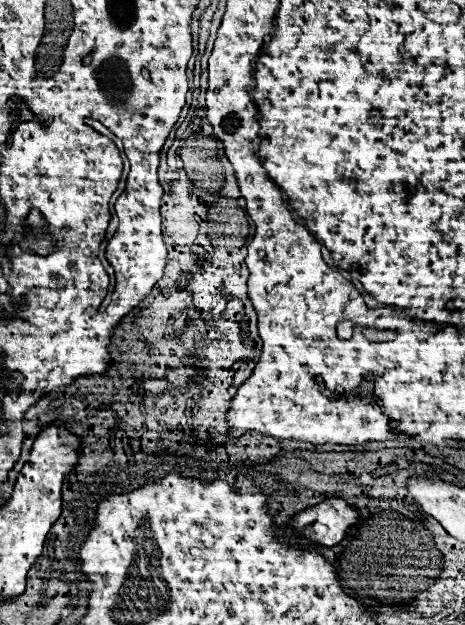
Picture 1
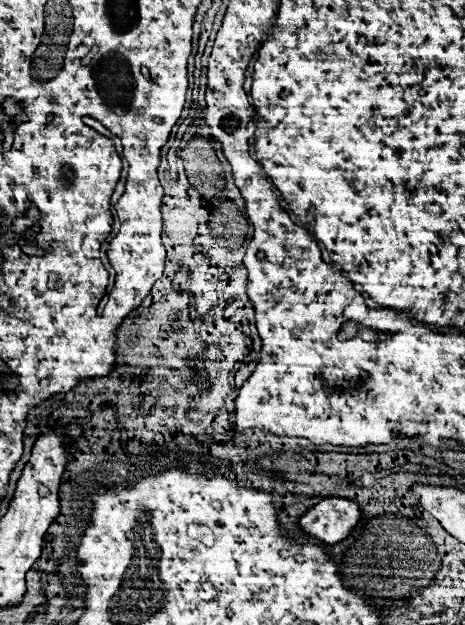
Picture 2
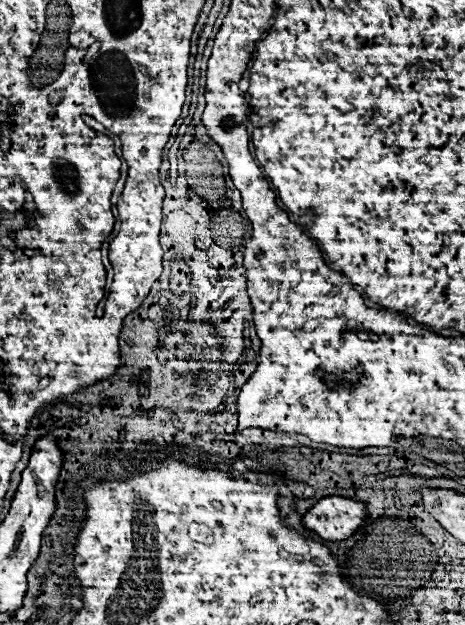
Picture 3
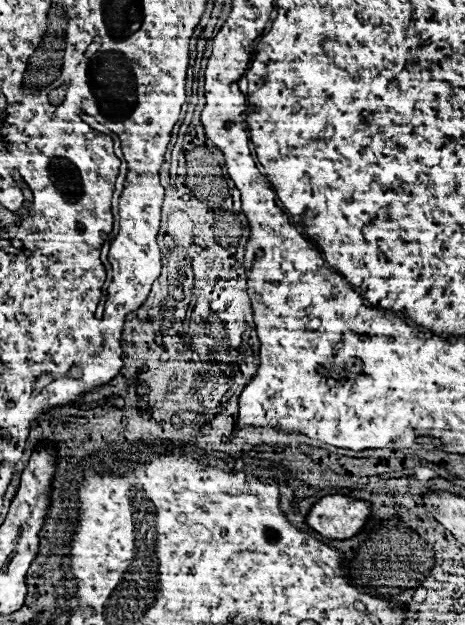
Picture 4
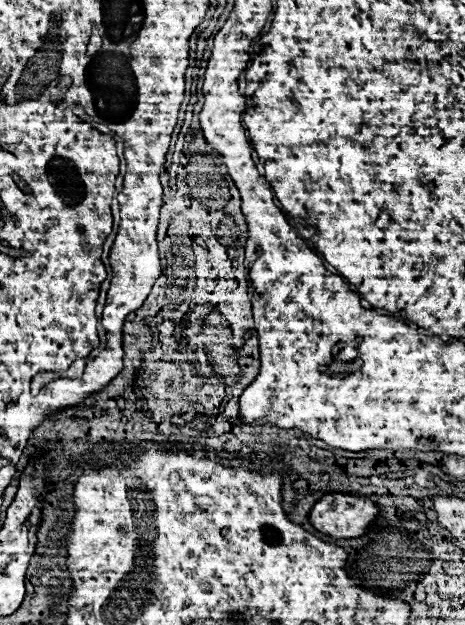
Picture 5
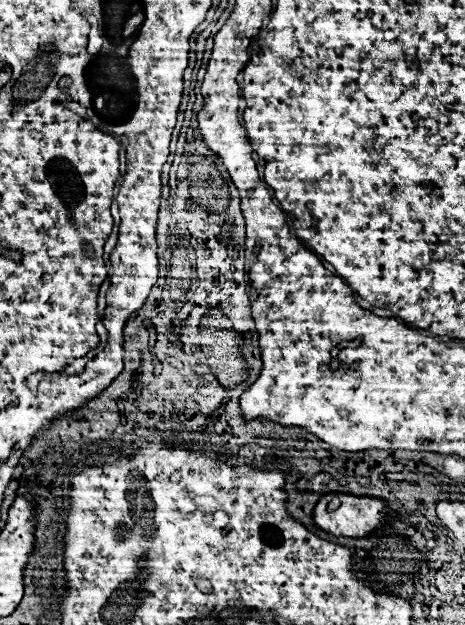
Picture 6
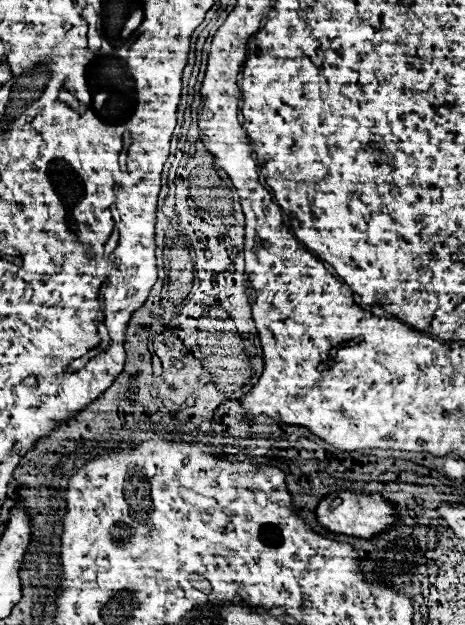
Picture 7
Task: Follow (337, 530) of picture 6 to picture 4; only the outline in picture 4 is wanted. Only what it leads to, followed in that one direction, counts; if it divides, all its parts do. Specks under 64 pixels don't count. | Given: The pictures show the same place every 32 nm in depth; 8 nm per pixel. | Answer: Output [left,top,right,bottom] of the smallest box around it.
[306,496,370,540]

